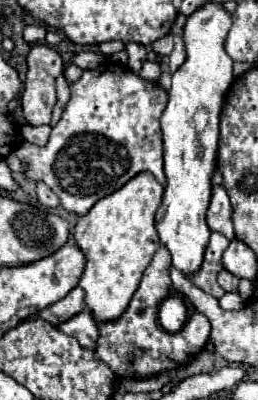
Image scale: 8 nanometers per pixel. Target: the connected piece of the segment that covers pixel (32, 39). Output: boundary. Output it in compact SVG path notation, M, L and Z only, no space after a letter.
M31 24L23 30L23 40L27 44L35 44L35 42L43 42L45 40L45 34L47 34L47 28L45 26L37 26L37 24Z

